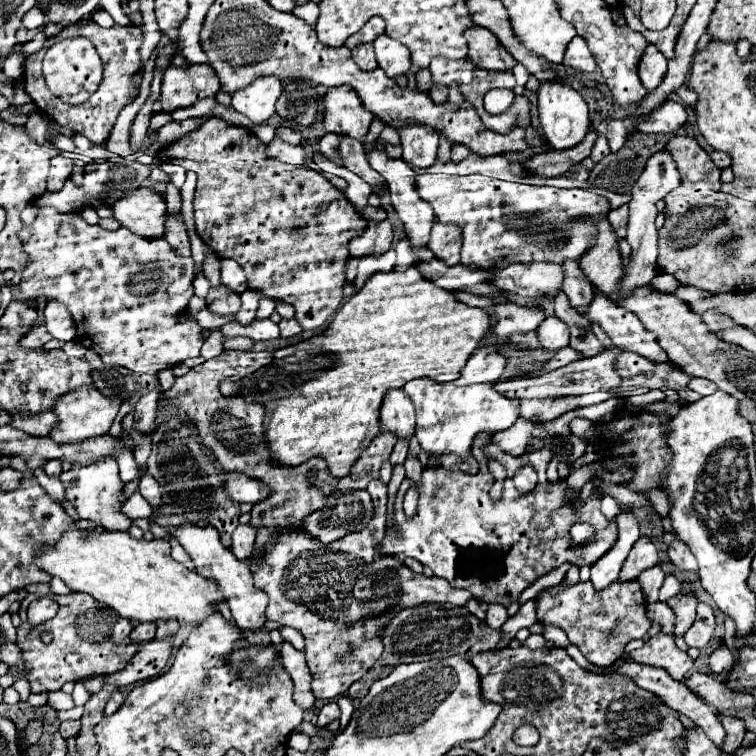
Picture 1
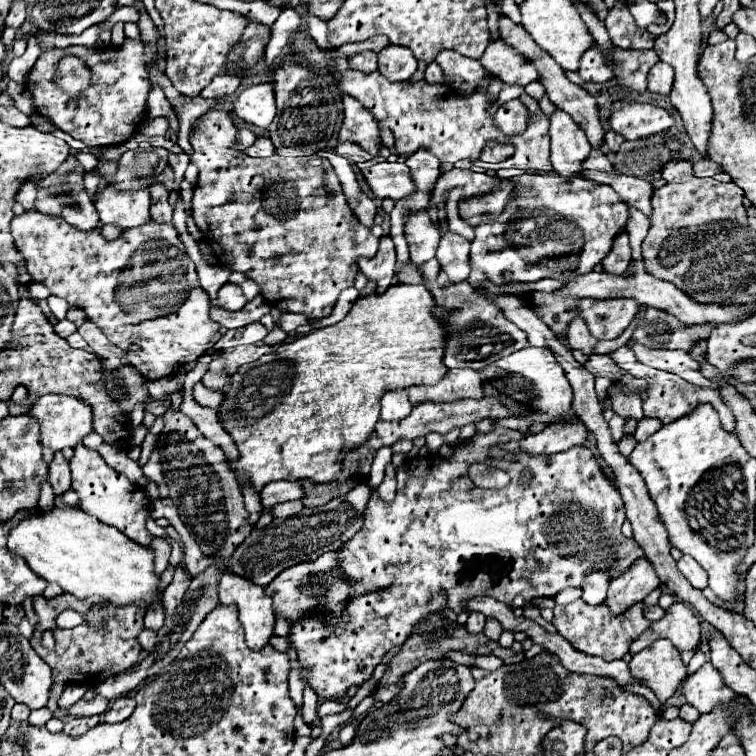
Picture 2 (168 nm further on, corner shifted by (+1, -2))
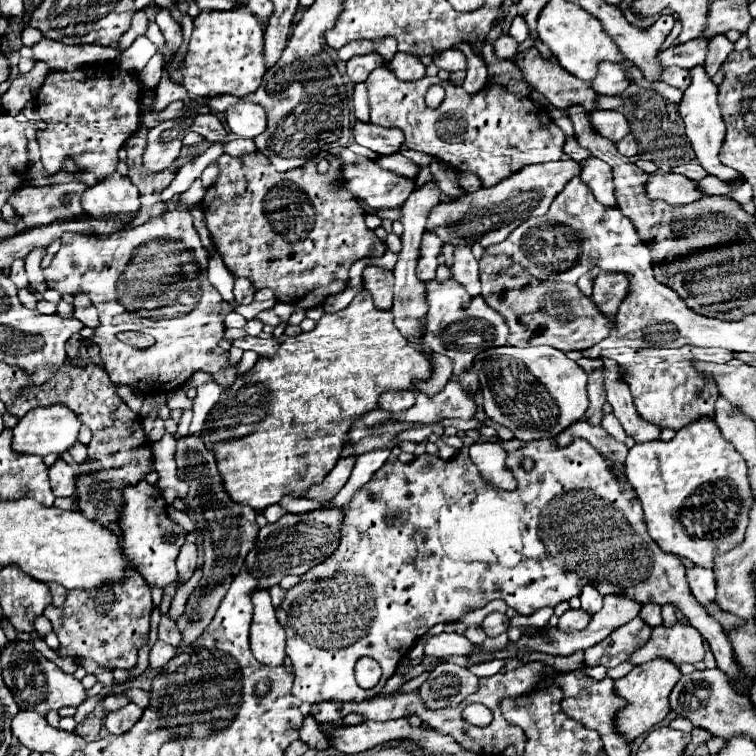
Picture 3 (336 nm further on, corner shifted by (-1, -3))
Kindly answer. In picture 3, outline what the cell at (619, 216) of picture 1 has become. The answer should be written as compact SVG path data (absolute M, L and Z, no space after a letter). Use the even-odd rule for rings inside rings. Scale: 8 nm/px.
M599 272L593 284L593 302L599 306L599 310L607 316L615 316L619 304L623 302L629 288L629 278L625 274L609 274Z

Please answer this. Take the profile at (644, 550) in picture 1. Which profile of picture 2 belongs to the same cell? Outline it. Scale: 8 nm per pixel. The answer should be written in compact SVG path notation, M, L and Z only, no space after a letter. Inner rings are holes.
M639 559L625 575L611 581L605 605L613 615L625 613L633 605L641 603L653 589L659 587L659 577L647 559Z

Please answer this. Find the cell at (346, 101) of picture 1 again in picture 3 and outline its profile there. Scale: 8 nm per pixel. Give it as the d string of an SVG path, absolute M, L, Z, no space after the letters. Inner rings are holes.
M357 120L353 126L353 138L357 144L371 148L379 154L395 154L403 146L403 134L395 128L381 128L373 122Z

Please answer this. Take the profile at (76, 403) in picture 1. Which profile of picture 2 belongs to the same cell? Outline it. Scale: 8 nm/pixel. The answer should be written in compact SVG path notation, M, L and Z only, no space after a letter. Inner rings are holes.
M43 395L27 413L41 425L39 443L53 451L73 447L93 431L91 407L69 395Z

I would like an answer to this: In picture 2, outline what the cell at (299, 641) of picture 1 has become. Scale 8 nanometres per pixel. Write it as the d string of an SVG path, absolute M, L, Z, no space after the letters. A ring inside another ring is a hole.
M305 689L305 697L303 697L303 719L309 723L317 717L317 707L319 707L319 697L315 697L315 691Z

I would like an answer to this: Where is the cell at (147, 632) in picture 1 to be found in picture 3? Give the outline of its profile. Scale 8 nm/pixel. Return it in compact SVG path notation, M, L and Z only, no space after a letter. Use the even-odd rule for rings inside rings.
M157 640L151 646L151 652L149 652L149 666L151 668L163 668L173 656L175 656L175 648L161 642L161 640Z

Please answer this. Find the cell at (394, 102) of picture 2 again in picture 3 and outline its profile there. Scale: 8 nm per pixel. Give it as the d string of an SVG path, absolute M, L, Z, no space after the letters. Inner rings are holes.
M381 66L381 68L373 70L373 74L369 74L365 84L367 84L367 92L369 92L371 120L375 124L403 130L403 134L405 134L403 146L405 148L429 154L429 156L433 156L445 164L451 164L457 170L475 172L483 180L483 186L493 186L499 180L507 178L509 174L521 170L527 164L553 162L553 160L561 160L561 156L563 156L561 146L565 142L565 134L553 122L553 118L545 112L539 112L538 107L528 97L513 96L497 84L487 84L481 92L467 94L471 98L471 102L461 106L461 116L459 114L453 116L451 110L447 114L447 108L443 106L443 104L447 104L447 100L441 102L439 108L429 108L425 104L425 92L429 86L437 84L437 76L435 78L425 76L425 78L415 80L415 82L401 82L395 78L395 74L389 68Z

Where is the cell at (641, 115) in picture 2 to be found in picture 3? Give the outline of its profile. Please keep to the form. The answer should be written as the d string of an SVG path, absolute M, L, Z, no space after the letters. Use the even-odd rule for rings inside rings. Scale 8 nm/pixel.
M593 110L589 114L591 122L593 122L593 128L613 140L613 142L619 142L623 136L627 136L631 130L633 130L633 122L627 120L621 112L617 110Z

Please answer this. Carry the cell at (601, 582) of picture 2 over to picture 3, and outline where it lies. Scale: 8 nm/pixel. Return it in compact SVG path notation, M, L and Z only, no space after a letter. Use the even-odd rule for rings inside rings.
M589 584L583 588L583 592L581 592L579 598L581 598L581 608L585 612L589 612L589 614L599 612L601 606L603 606L603 596L593 586L589 586Z

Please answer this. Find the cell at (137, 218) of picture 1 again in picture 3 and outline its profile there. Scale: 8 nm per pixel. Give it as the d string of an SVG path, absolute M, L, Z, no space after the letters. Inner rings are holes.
M117 172L101 178L83 194L83 210L93 218L117 218L135 214L141 208L141 194L129 176Z

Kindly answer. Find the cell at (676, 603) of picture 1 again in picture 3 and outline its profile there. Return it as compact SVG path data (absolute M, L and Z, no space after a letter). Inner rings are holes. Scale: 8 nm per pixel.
M677 622L673 626L657 626L651 632L649 642L641 648L635 650L635 654L629 658L629 662L645 664L657 656L665 656L673 660L677 666L683 662L699 662L703 660L705 654L705 642L693 626L687 622Z

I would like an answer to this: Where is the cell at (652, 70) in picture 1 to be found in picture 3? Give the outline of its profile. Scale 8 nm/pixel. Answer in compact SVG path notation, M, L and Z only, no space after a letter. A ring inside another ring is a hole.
M665 68L661 72L661 80L679 88L679 90L685 90L689 86L689 72L687 70L681 70L681 68Z

